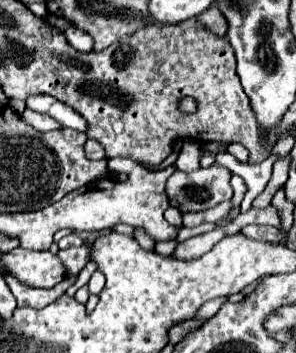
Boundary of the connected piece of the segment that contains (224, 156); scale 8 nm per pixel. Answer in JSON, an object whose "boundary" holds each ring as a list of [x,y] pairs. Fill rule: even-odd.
{"boundary":[[[228,151],[216,153],[214,157],[216,157],[216,161],[220,165],[226,165],[232,173],[240,175],[244,179],[246,187],[248,187],[248,191],[246,191],[244,199],[242,199],[242,205],[240,205],[240,213],[248,211],[252,201],[264,191],[268,181],[270,181],[270,177],[272,177],[272,167],[276,163],[276,159],[278,159],[274,153],[270,153],[268,159],[260,161],[259,164],[250,164],[248,161],[238,161]]]}

